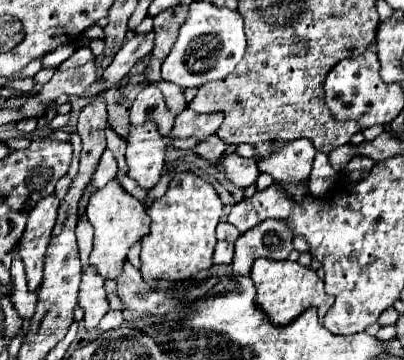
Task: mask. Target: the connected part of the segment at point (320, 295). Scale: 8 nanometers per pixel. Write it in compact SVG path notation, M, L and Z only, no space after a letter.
M259 258L251 266L251 280L255 282L257 288L257 306L265 312L265 316L271 320L273 326L291 324L299 314L303 314L307 308L313 306L319 310L319 318L323 318L333 302L333 298L325 294L323 280L315 274L315 270L305 268L291 260L277 262L269 258Z

